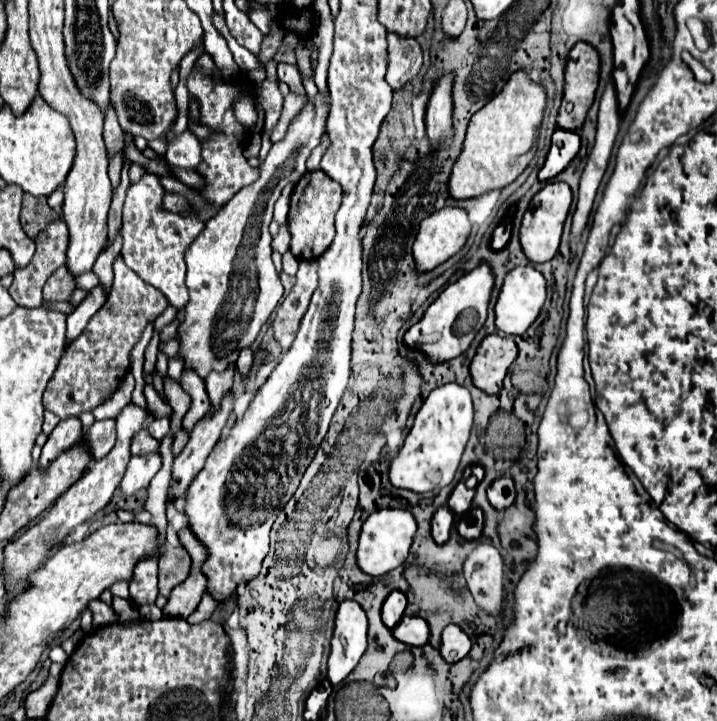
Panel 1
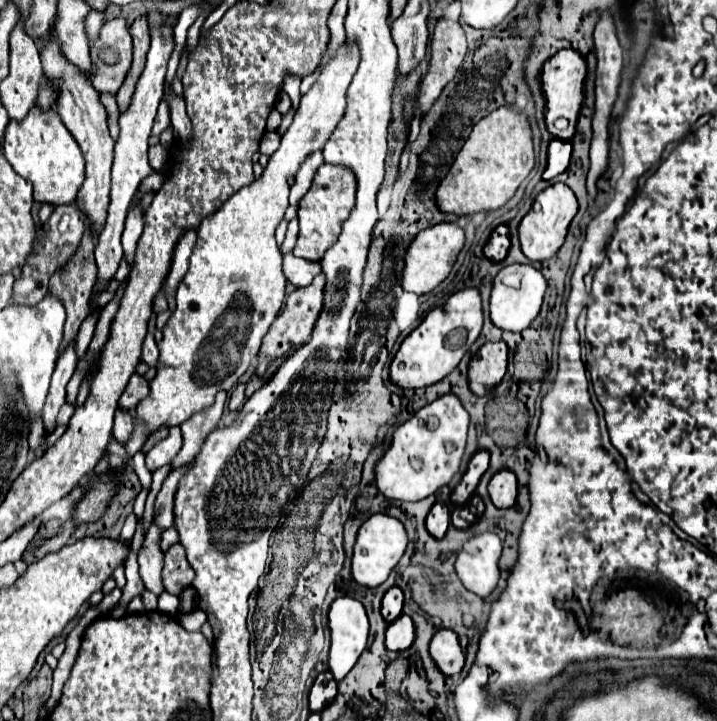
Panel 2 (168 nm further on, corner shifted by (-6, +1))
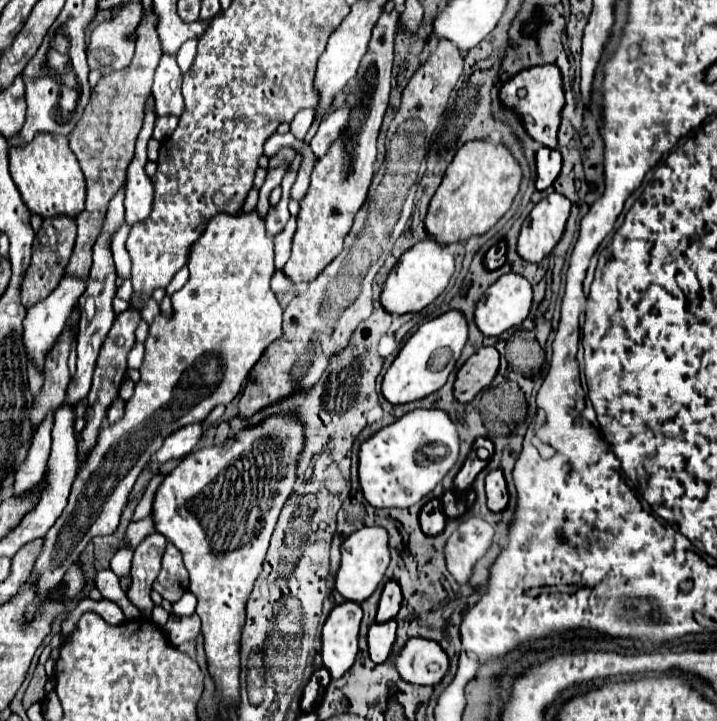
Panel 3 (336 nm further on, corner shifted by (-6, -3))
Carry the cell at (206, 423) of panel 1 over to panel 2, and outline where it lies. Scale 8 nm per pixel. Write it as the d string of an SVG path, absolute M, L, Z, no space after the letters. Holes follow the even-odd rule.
M187 463L179 469L173 469L157 495L155 519L157 519L157 525L163 529L173 527L173 495L177 493L177 483L181 481L181 475L185 475L185 471L189 471L189 467L193 467L193 463Z

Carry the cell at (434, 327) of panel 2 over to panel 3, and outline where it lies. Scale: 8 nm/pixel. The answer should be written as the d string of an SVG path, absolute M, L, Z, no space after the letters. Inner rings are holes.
M447 311L447 313L443 313L441 317L431 319L431 321L427 321L425 325L421 325L421 327L417 329L417 333L411 335L411 337L407 339L407 343L401 347L399 355L397 355L395 361L391 363L391 369L387 369L387 373L385 373L385 377L383 377L383 383L381 383L381 393L383 393L383 397L385 397L389 403L399 405L399 403L411 403L411 401L423 399L423 397L427 397L427 395L439 391L439 389L445 385L445 381L447 381L447 377L449 377L449 373L451 373L455 361L459 359L465 341L467 341L467 321L465 321L465 317L463 317L459 311ZM439 347L449 347L451 353L453 353L453 357L451 357L449 365L447 365L443 371L431 371L431 369L427 367L427 361L429 361L431 353L433 353L435 349L439 349Z

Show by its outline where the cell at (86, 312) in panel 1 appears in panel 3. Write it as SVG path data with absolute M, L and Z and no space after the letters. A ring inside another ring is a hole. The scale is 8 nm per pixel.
M49 415L41 427L35 431L29 455L25 463L17 469L15 483L13 483L13 495L25 495L25 491L33 491L37 483L45 477L45 465L51 453L51 427L53 427L53 415Z

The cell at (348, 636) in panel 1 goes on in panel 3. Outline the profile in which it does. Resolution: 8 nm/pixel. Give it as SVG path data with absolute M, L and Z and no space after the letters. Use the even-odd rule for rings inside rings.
M345 601L333 607L323 625L321 659L333 679L339 679L355 661L361 617L361 607L353 601Z

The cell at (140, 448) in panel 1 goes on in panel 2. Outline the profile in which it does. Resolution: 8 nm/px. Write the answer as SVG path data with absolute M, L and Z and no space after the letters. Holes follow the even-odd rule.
M117 411L115 413L115 425L113 425L113 437L119 443L127 443L133 433L133 417L127 411Z

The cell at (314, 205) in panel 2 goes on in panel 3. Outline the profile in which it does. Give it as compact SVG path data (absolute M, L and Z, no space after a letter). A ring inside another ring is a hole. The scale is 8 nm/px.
M391 11L391 13L383 13L381 19L377 21L375 29L373 29L373 37L369 43L369 49L361 61L359 73L357 73L357 85L353 91L355 101L351 101L351 115L349 115L349 123L345 125L345 131L341 135L341 139L337 139L337 143L333 143L333 147L329 147L329 151L317 159L315 169L311 173L311 185L305 193L305 197L301 199L301 211L297 215L297 231L293 237L293 253L287 261L287 265L283 267L283 273L289 281L293 283L307 283L313 281L343 249L343 239L349 233L351 225L353 225L353 217L355 213L361 209L361 205L367 199L367 191L371 185L371 177L373 177L373 163L375 163L375 143L377 143L377 133L387 109L387 101L389 101L389 91L391 91L391 67L393 67L393 37L399 25L399 13Z

